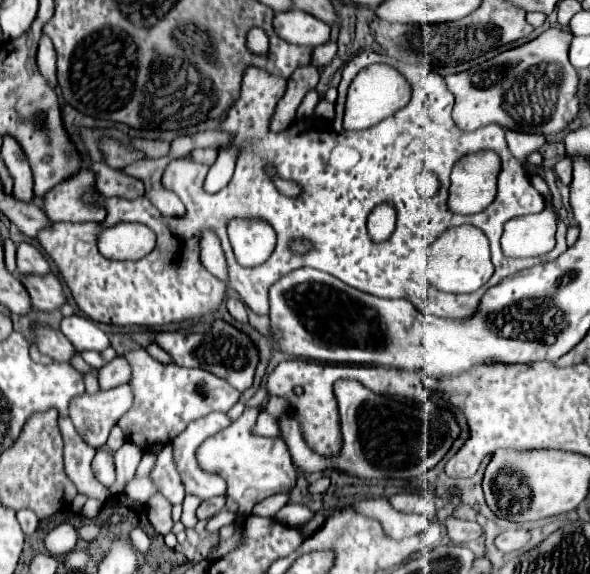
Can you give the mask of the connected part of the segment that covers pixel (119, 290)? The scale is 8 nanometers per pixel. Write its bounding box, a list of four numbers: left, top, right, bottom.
[38,50,568,326]

